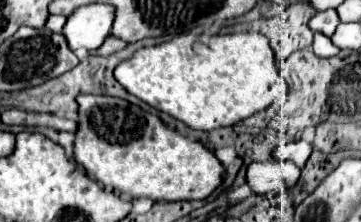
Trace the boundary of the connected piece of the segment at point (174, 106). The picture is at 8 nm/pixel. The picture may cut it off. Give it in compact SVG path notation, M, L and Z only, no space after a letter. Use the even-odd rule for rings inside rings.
M238 32L238 34L224 34L224 36L206 36L206 34L204 34L204 36L192 36L192 34L182 34L182 36L176 36L174 40L170 40L170 42L164 42L164 44L158 44L158 46L138 48L138 50L136 50L136 52L134 52L134 54L128 58L128 60L124 60L124 62L120 62L120 64L116 66L116 70L114 70L114 78L116 78L116 80L118 80L118 82L120 82L120 84L122 84L122 86L124 86L124 88L130 92L130 94L138 96L140 100L144 100L144 102L146 102L146 104L150 104L152 108L156 108L156 110L160 110L160 112L166 112L166 114L174 116L176 120L182 120L184 124L188 124L188 126L190 126L190 128L194 128L194 130L216 130L216 128L222 128L222 126L234 126L234 124L238 124L238 122L242 122L244 118L248 118L248 116L252 116L252 114L256 114L256 112L262 112L262 110L266 110L266 108L268 108L268 106L274 102L274 98L276 98L276 96L274 96L274 92L289 92L289 86L286 84L285 80L286 78L284 78L284 74L282 74L282 68L284 68L282 64L286 61L290 54L288 54L288 56L282 60L282 63L280 60L278 60L278 56L276 56L276 50L278 50L278 46L280 46L280 42L278 42L278 40L280 40L280 35L268 35L268 32L260 32L260 34L254 34L254 32Z

